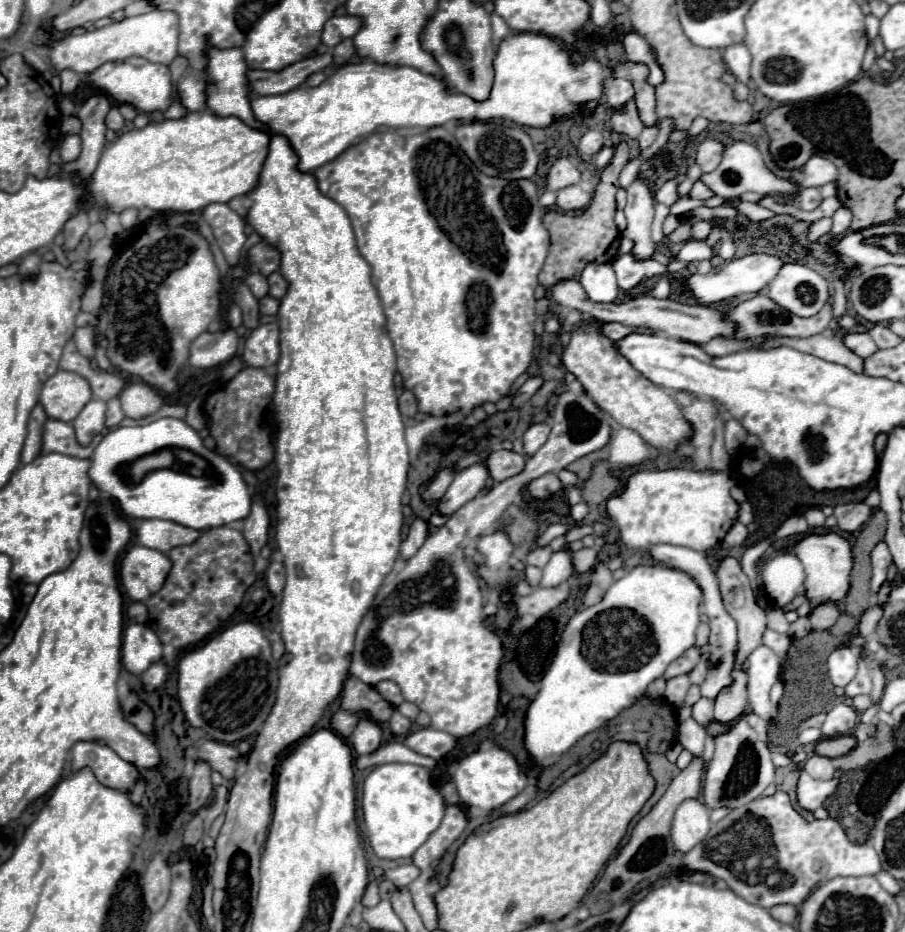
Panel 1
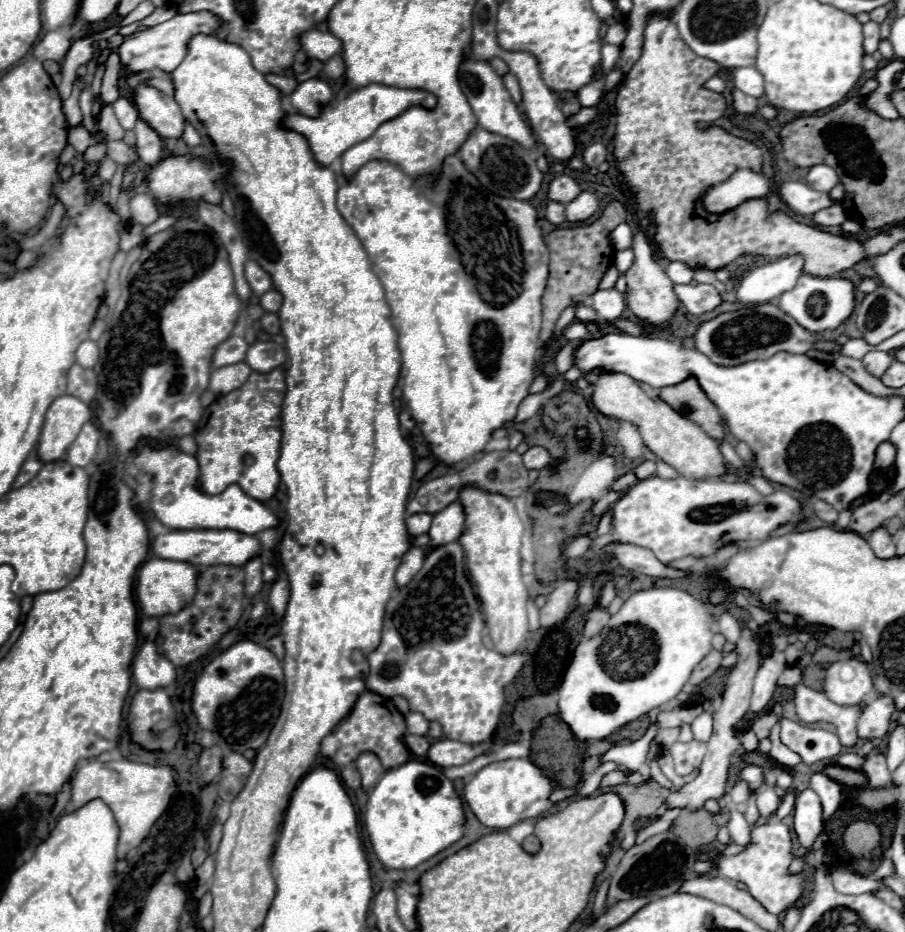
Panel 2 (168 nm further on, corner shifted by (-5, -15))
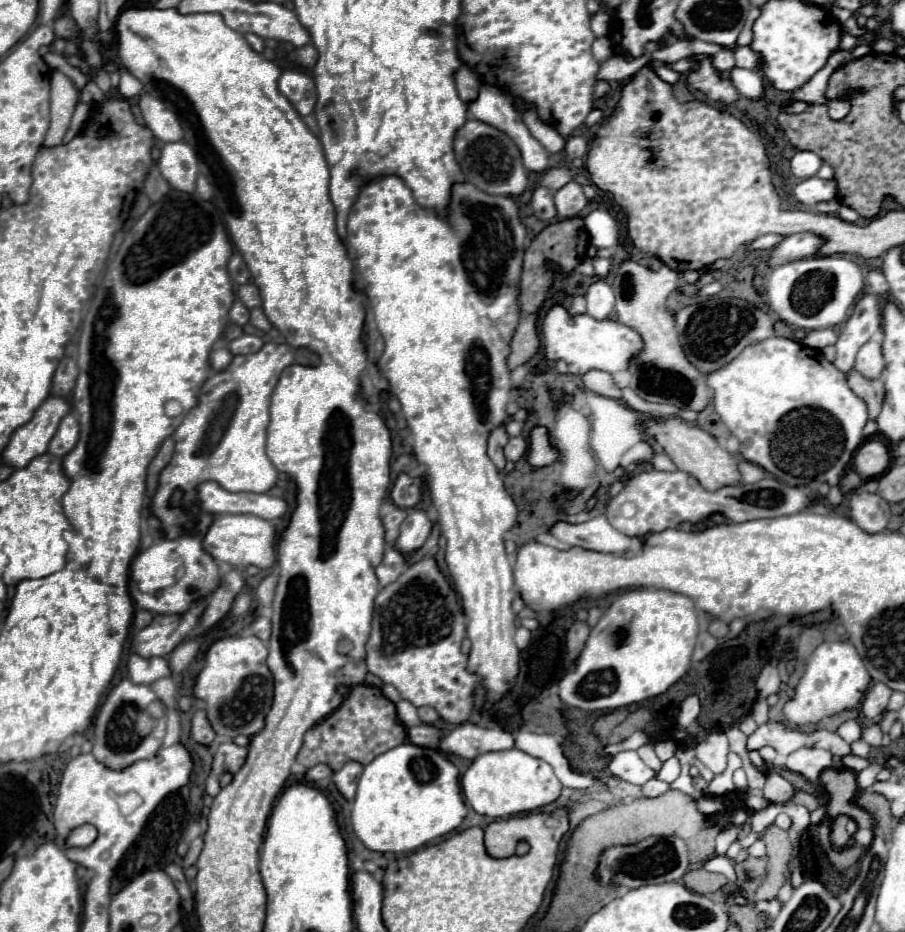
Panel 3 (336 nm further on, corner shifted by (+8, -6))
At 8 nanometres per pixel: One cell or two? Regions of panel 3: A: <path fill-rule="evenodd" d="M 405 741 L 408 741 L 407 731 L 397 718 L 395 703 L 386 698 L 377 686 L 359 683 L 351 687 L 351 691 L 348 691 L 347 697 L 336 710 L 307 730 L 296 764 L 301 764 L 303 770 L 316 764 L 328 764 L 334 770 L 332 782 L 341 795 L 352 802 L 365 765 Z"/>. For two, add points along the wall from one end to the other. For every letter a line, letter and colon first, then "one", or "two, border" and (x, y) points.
A: two, border (364, 766), (360, 762), (350, 759), (334, 771)

